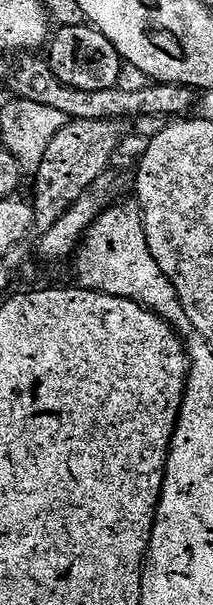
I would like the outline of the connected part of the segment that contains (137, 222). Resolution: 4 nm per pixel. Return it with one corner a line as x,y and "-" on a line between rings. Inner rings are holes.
136,202
106,207
85,232
85,238
78,246
72,263
77,270
76,282
86,291
101,291
105,295
135,301
140,307
158,315
174,331
183,327
186,321
187,325
191,325
179,301
175,285
171,285
163,269
159,269
155,257
151,257
145,232
145,217

